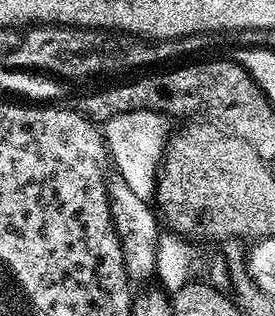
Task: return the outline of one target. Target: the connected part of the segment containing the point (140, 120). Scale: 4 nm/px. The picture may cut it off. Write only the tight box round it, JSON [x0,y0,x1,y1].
[101,108,173,202]

